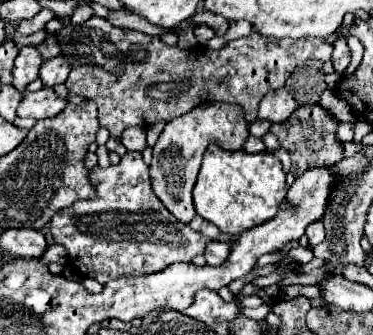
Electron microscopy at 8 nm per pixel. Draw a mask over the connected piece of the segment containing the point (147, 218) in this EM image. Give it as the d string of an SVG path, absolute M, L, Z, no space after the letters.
M127 152L117 166L109 166L101 170L99 166L91 170L91 180L97 186L99 196L93 200L79 200L71 208L65 208L63 214L55 214L51 220L51 236L55 244L65 246L67 256L73 260L73 268L93 278L101 284L109 280L117 280L121 276L147 276L161 272L173 262L191 262L193 256L203 254L209 238L189 228L189 224L181 224L153 194L149 182L149 168L141 160L141 152Z

